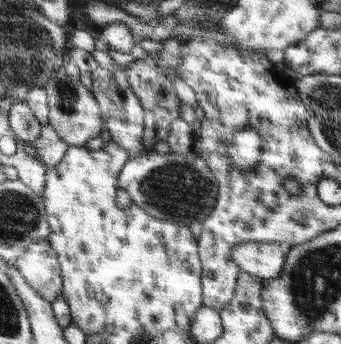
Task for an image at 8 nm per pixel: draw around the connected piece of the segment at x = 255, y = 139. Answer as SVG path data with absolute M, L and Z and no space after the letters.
M253 128L237 130L230 137L226 151L228 159L239 171L253 171L260 164L262 153L262 137Z

